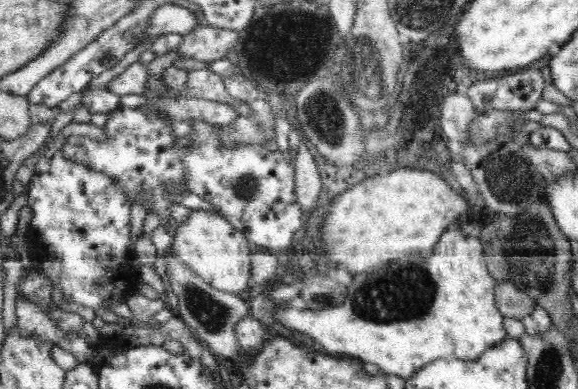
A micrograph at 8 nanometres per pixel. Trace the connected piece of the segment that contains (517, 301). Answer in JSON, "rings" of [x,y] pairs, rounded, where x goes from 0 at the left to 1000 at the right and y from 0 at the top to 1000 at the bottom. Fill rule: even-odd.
{"rings":[[[874,722],[856,728],[856,781],[872,815],[898,823],[915,810],[929,787],[913,753]]]}

